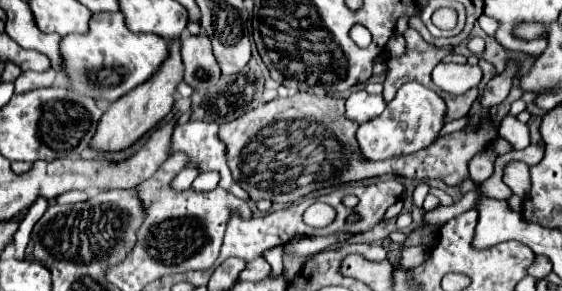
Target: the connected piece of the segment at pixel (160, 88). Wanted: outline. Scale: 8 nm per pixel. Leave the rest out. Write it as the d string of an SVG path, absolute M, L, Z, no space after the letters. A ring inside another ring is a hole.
M170 39L168 45L170 45L170 59L166 59L166 63L162 63L162 71L158 71L158 75L154 75L154 79L150 79L150 83L142 83L142 87L138 87L138 91L130 91L130 95L122 95L122 99L116 99L114 103L108 105L106 113L102 115L102 119L98 123L98 131L92 139L92 145L96 149L104 149L104 151L126 149L170 113L170 109L174 105L176 85L184 77L184 65L182 65L182 57L180 57L180 39Z

